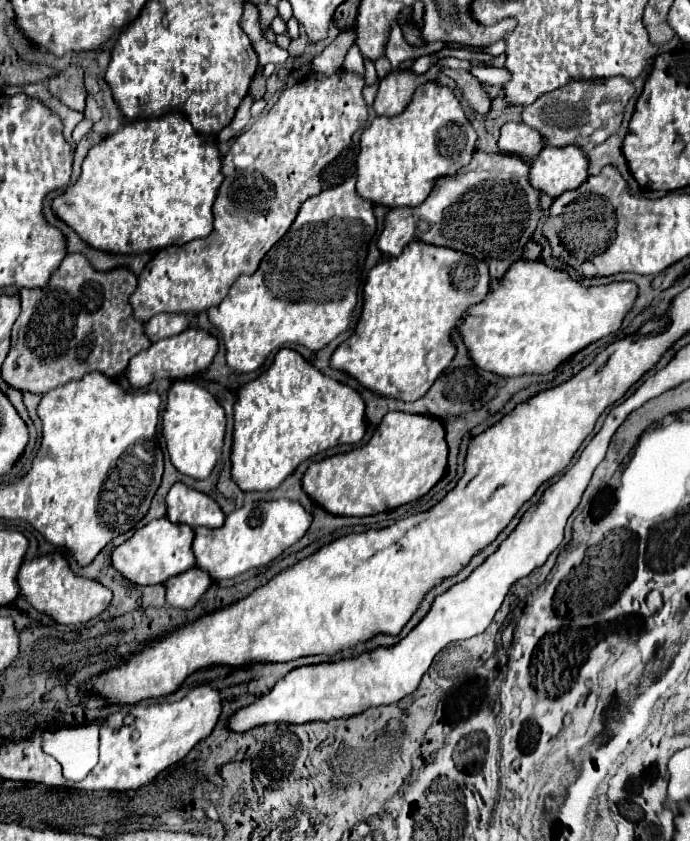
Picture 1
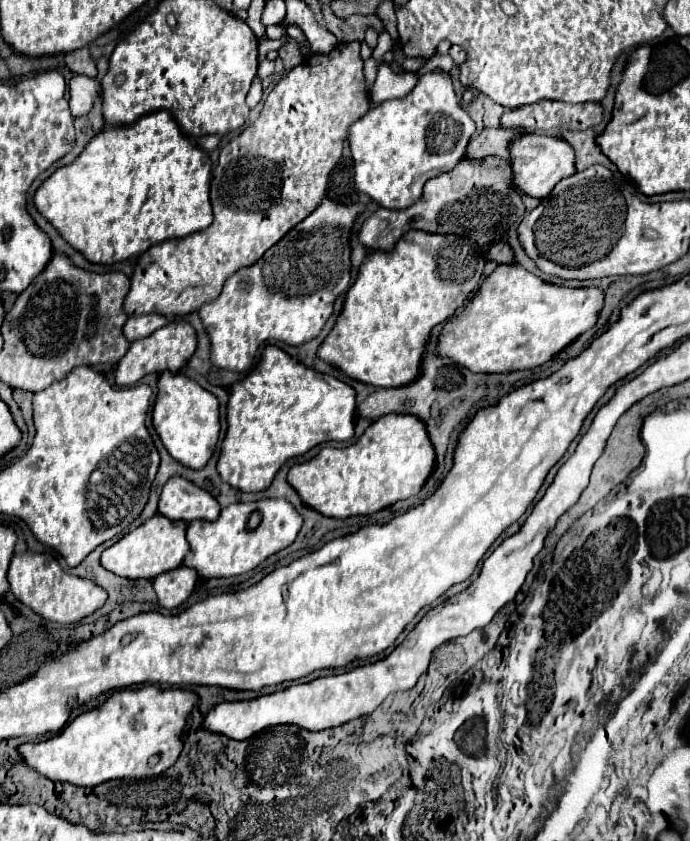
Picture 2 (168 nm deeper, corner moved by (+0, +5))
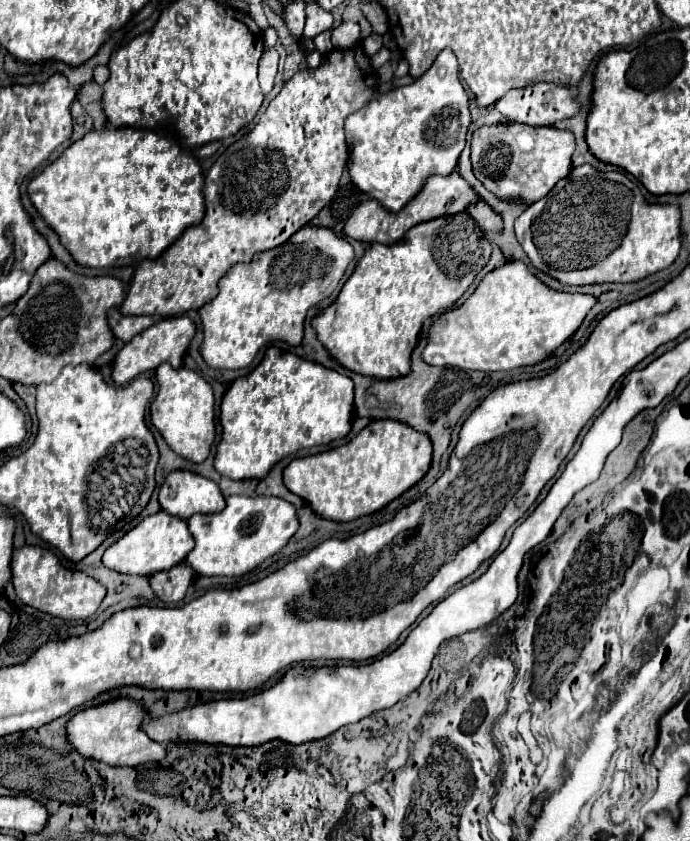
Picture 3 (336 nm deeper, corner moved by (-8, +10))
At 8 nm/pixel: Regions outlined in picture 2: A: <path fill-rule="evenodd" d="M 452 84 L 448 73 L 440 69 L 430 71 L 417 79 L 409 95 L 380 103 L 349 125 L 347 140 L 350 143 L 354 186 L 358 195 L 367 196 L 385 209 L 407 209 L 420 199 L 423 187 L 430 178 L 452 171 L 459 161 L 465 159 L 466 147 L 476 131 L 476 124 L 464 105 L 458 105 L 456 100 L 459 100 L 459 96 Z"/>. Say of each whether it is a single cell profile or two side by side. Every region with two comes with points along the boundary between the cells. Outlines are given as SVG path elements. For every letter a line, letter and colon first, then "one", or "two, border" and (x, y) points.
A: one

